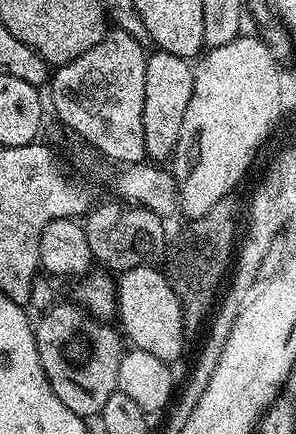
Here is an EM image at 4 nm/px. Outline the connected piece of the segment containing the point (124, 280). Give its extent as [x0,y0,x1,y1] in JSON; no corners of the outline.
[117,266,185,362]

